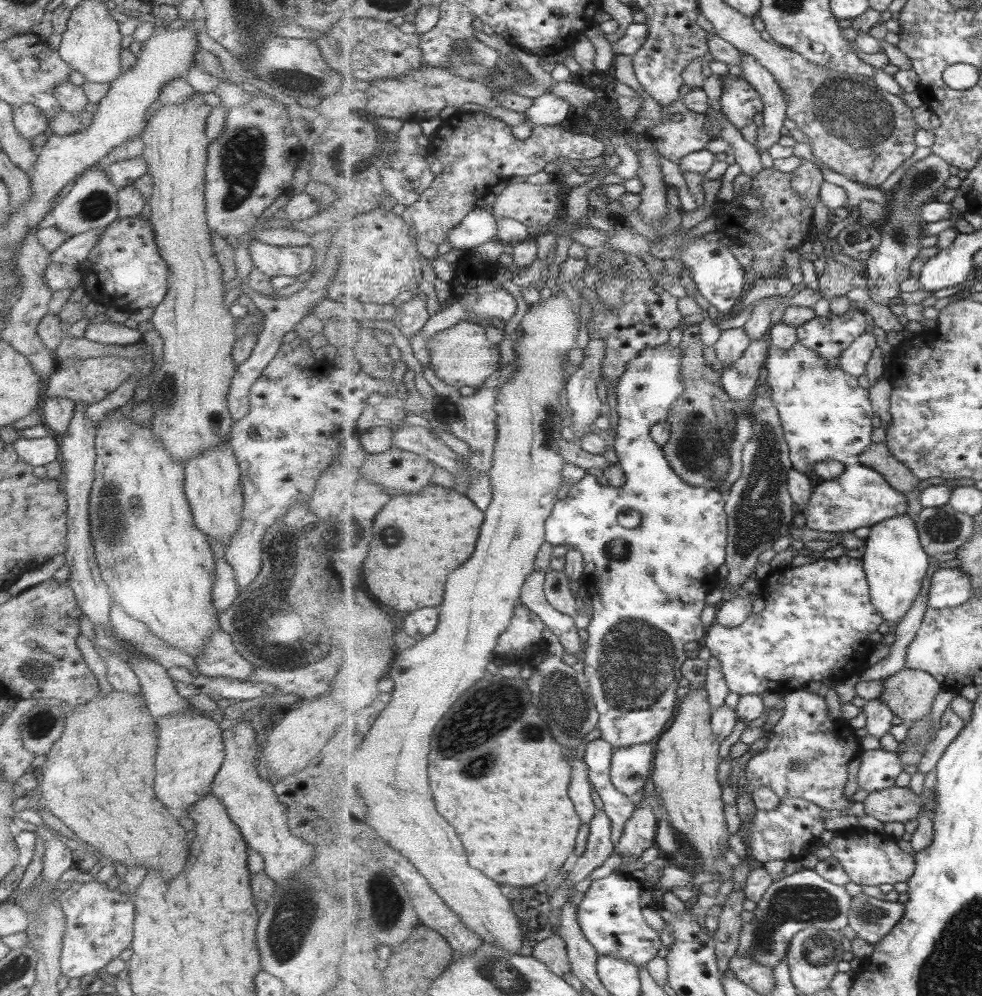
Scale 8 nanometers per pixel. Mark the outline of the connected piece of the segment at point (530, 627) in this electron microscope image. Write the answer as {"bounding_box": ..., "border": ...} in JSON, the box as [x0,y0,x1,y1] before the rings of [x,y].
{"bounding_box":[494,602,547,671],"border":[[[520,602],[516,606],[509,628],[498,640],[494,650],[495,657],[505,665],[520,665],[527,671],[531,660],[544,654],[545,627],[547,626],[543,619]]]}

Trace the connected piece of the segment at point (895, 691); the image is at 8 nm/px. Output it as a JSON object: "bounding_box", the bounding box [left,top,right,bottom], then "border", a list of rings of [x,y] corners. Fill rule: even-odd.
{"bounding_box":[877,668,943,723],"border":[[[907,668],[899,670],[897,674],[883,682],[885,682],[885,691],[881,699],[877,700],[881,700],[897,717],[908,723],[923,720],[927,715],[931,715],[933,702],[943,688],[935,676],[923,670],[908,670]]]}

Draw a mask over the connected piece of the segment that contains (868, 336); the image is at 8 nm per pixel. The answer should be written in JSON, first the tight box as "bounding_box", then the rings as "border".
{"bounding_box":[838,332,877,378],"border":[[[866,332],[850,348],[843,351],[839,358],[838,368],[841,368],[850,378],[859,378],[866,374],[867,365],[876,349],[877,340],[873,332]]]}

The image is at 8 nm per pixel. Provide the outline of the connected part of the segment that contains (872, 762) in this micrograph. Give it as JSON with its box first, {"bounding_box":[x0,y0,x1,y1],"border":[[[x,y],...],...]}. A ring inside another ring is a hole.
{"bounding_box":[857,749,905,796],"border":[[[883,749],[865,751],[861,759],[857,773],[859,796],[894,787],[905,767],[898,752]]]}

